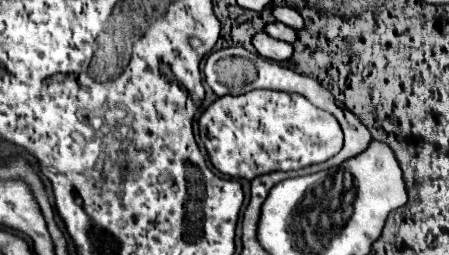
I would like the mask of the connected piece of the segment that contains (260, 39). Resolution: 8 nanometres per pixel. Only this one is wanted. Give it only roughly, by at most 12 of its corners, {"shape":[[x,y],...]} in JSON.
{"shape":[[266,32],[252,38],[256,52],[268,60],[284,62],[292,56],[288,42]]}

